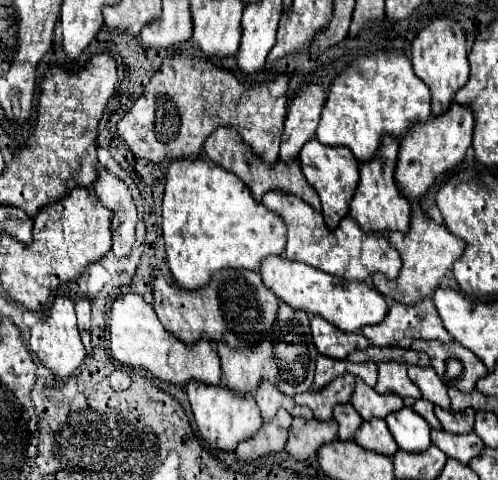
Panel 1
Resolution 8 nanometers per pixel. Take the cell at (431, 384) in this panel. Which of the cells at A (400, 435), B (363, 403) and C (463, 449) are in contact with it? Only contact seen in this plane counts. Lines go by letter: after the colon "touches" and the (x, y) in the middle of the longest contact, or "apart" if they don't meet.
A: apart
B: apart
C: apart

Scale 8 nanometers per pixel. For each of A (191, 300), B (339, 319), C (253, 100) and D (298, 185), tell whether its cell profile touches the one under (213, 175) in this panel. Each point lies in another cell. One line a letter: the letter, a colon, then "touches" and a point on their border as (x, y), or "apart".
A: touches (211, 277)
B: touches (267, 257)
C: touches (184, 158)
D: touches (235, 176)

